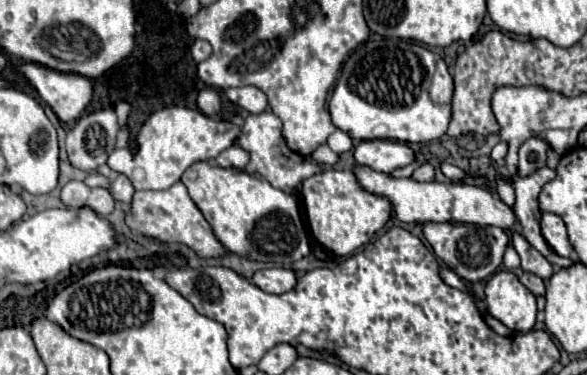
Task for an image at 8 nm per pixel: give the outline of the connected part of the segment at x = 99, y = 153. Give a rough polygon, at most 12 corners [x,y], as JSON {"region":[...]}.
{"region":[[114,109],[80,117],[66,135],[72,167],[90,173],[114,151]]}

